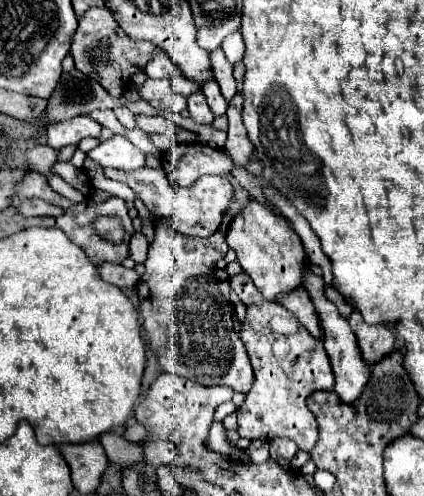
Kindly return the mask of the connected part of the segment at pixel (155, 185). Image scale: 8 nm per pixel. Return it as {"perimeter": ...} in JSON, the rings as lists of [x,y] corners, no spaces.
{"perimeter":[[[148,166],[140,168],[140,170],[134,170],[134,172],[104,168],[104,174],[110,180],[118,180],[118,182],[128,184],[154,216],[170,220],[180,234],[192,236],[192,238],[212,236],[220,228],[222,218],[224,218],[224,214],[230,208],[232,198],[234,198],[234,188],[232,188],[230,180],[226,180],[222,176],[202,176],[188,188],[180,188],[180,186],[174,188],[166,180],[164,170],[152,170]]]}

